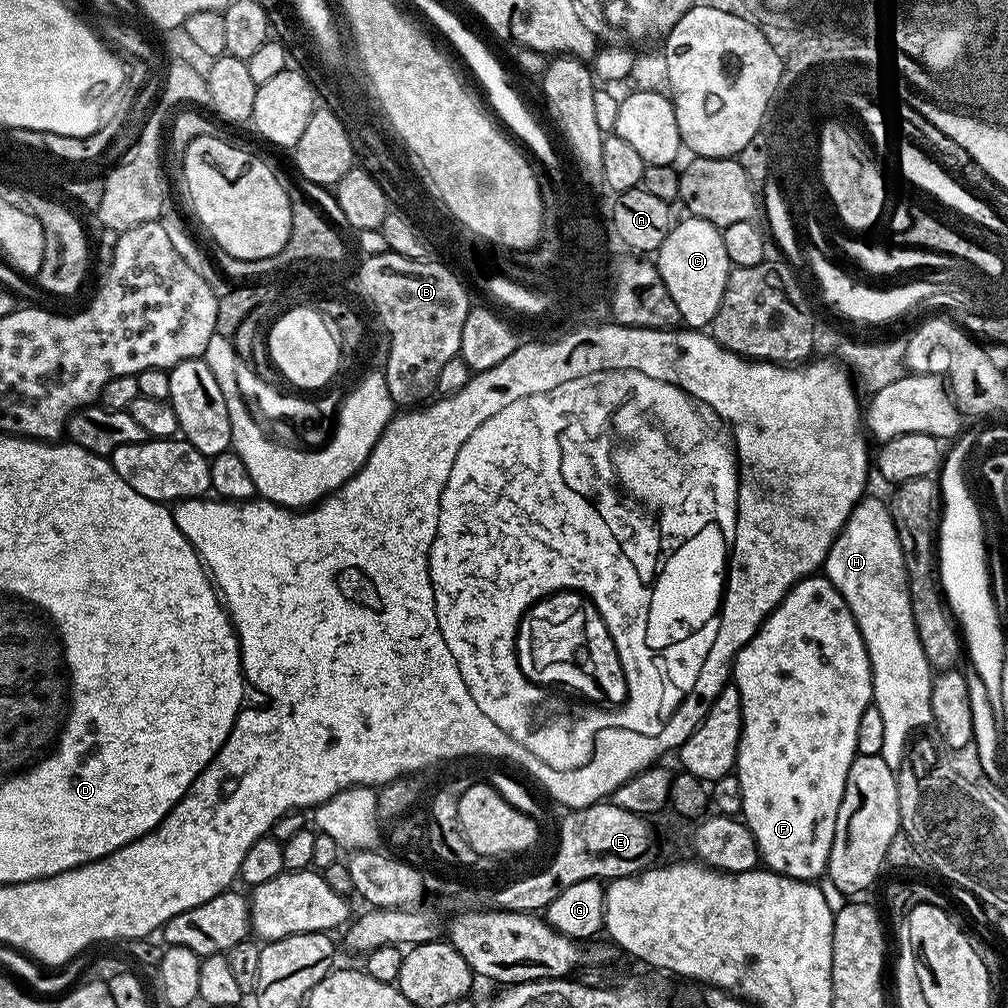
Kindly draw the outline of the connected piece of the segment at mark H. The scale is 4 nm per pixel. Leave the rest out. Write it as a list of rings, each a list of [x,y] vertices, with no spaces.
[[[865,498],[857,504],[830,546],[822,572],[838,590],[838,594],[846,598],[846,606],[850,606],[850,614],[854,614],[854,622],[864,639],[868,661],[872,667],[872,704],[878,710],[878,714],[882,714],[883,741],[879,755],[886,762],[886,766],[894,770],[899,769],[900,763],[904,761],[906,749],[913,739],[912,732],[932,724],[930,694],[934,669],[928,663],[922,650],[922,642],[918,638],[908,593],[908,575],[904,573],[902,546],[898,542],[898,534],[892,521],[891,507],[885,501],[883,504],[880,500]]]

